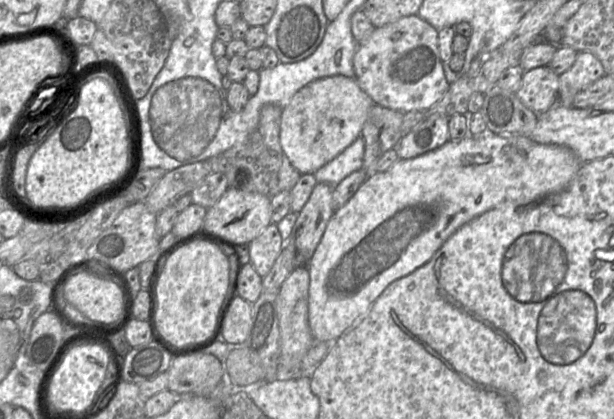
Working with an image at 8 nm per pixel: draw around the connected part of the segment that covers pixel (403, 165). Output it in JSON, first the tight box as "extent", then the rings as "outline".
{"extent":[308,135,582,342],"outline":[[[527,135],[466,136],[411,159],[398,159],[384,172],[368,176],[328,222],[308,262],[308,321],[314,341],[334,342],[360,322],[395,280],[426,264],[463,225],[500,205],[519,205],[559,193],[571,183],[582,162],[568,147],[540,144]]]}

